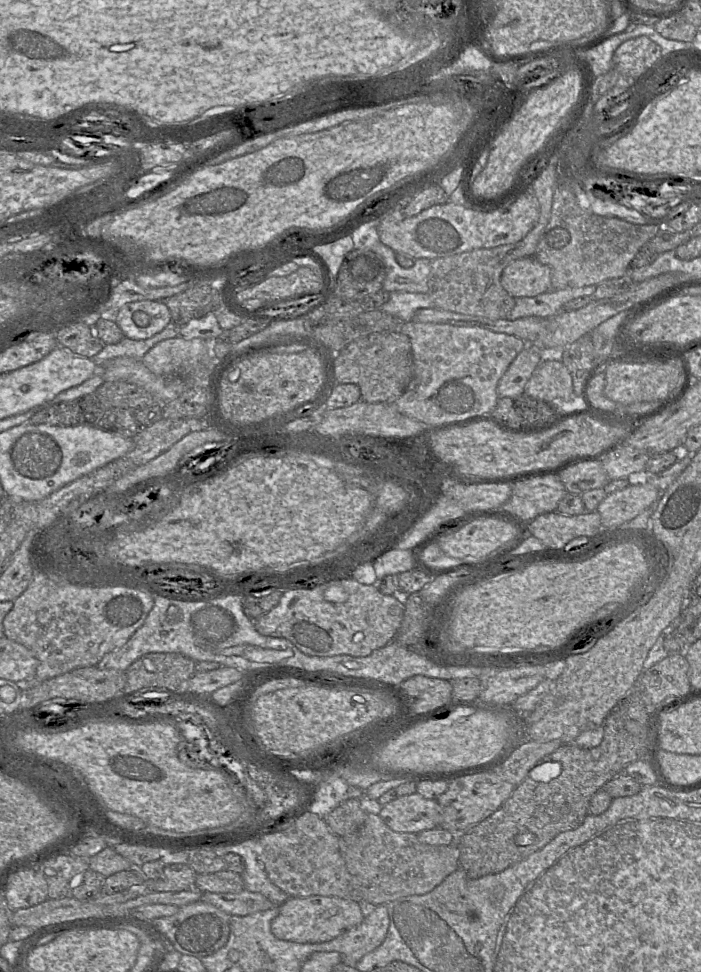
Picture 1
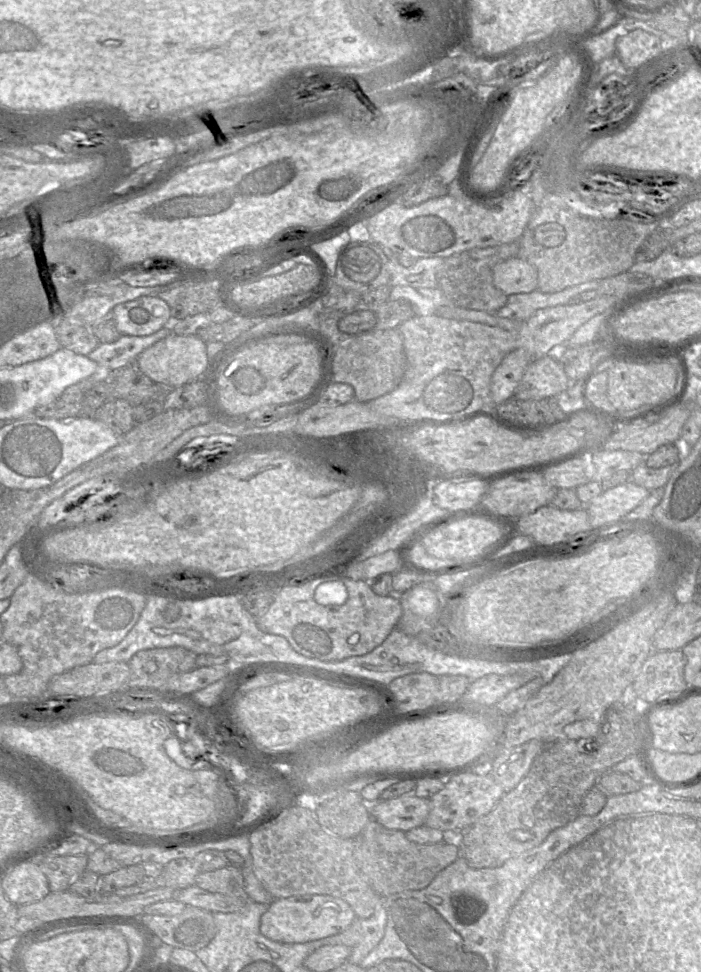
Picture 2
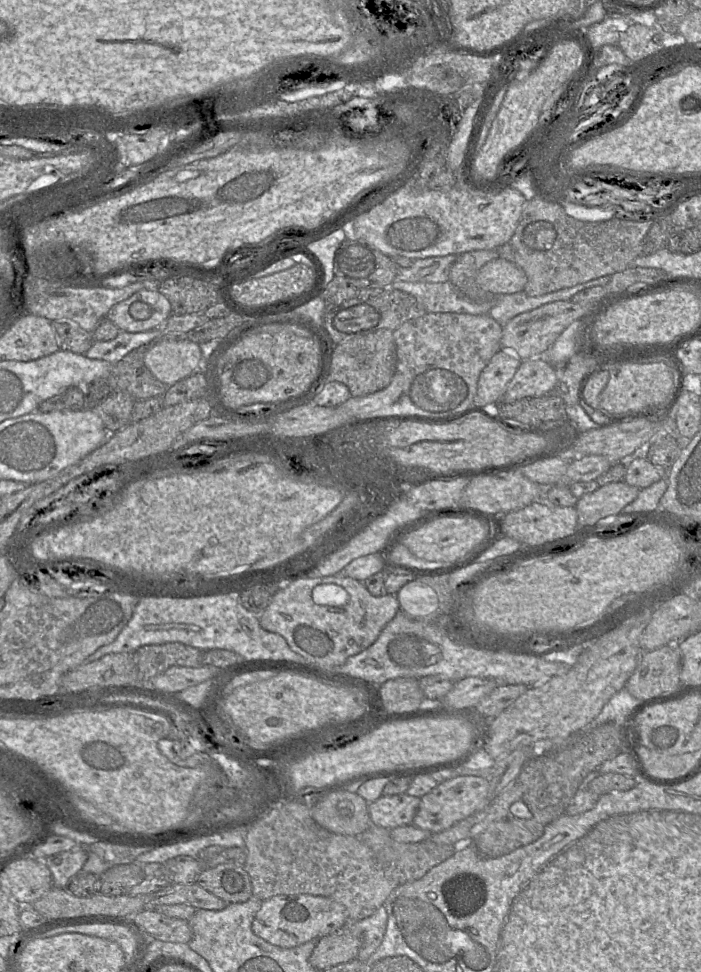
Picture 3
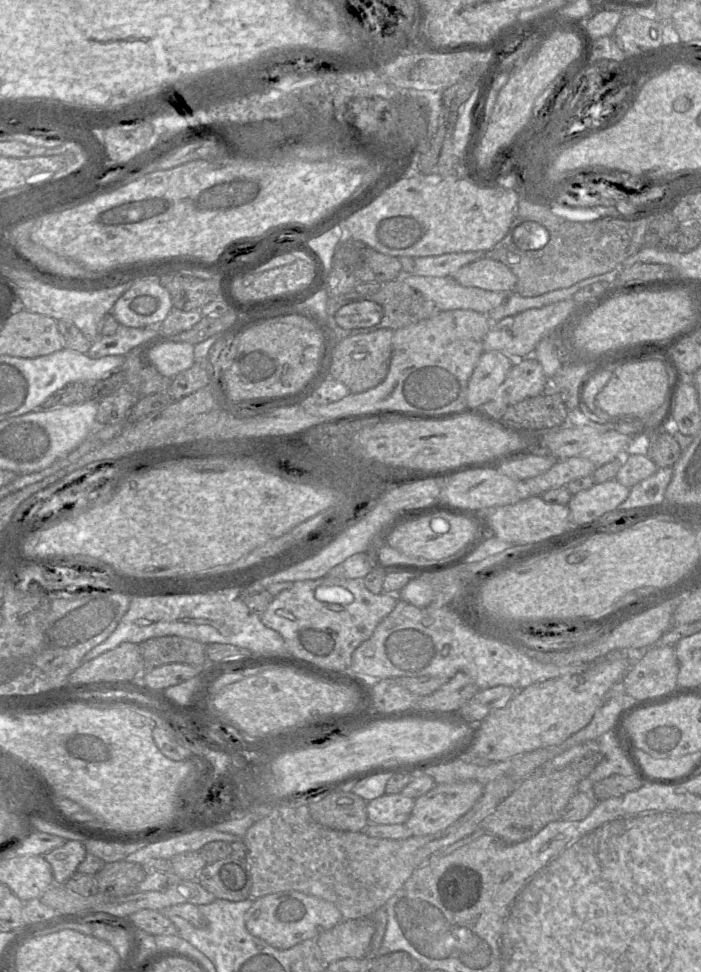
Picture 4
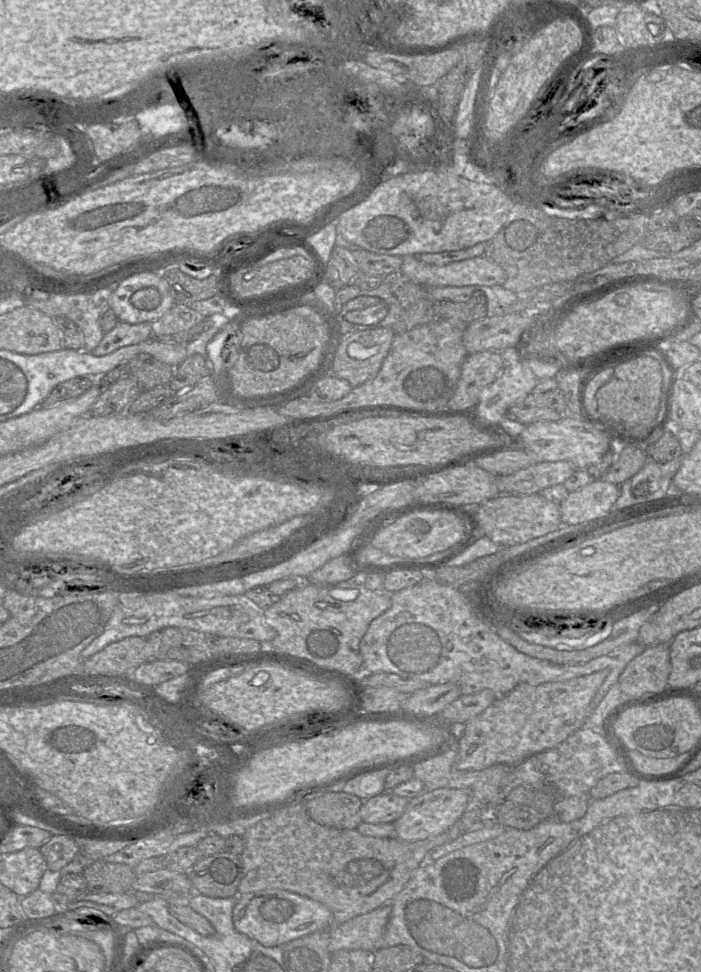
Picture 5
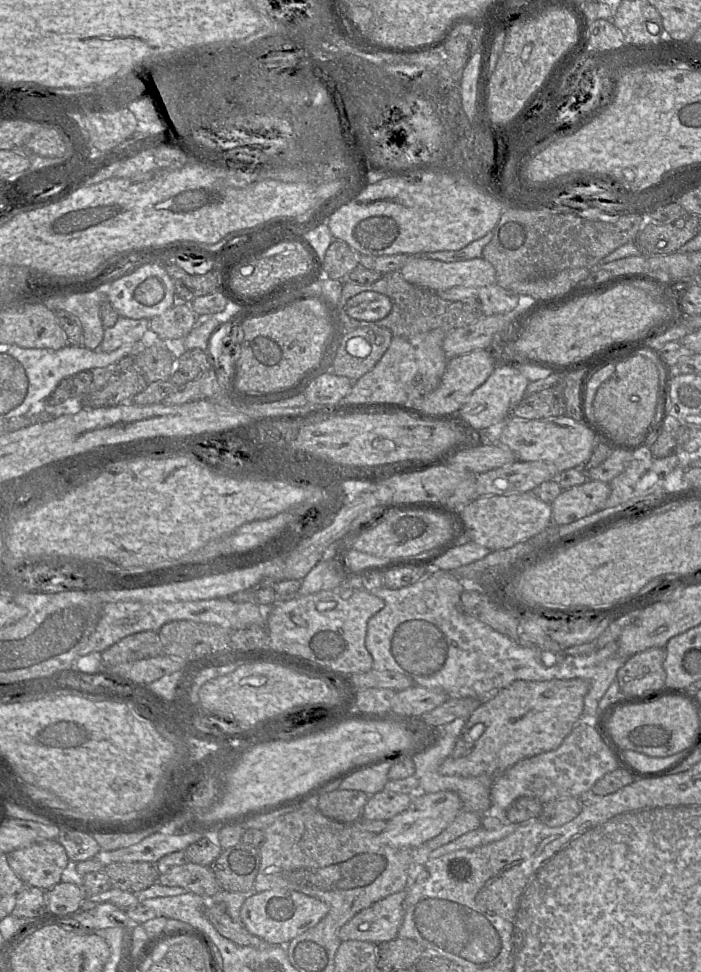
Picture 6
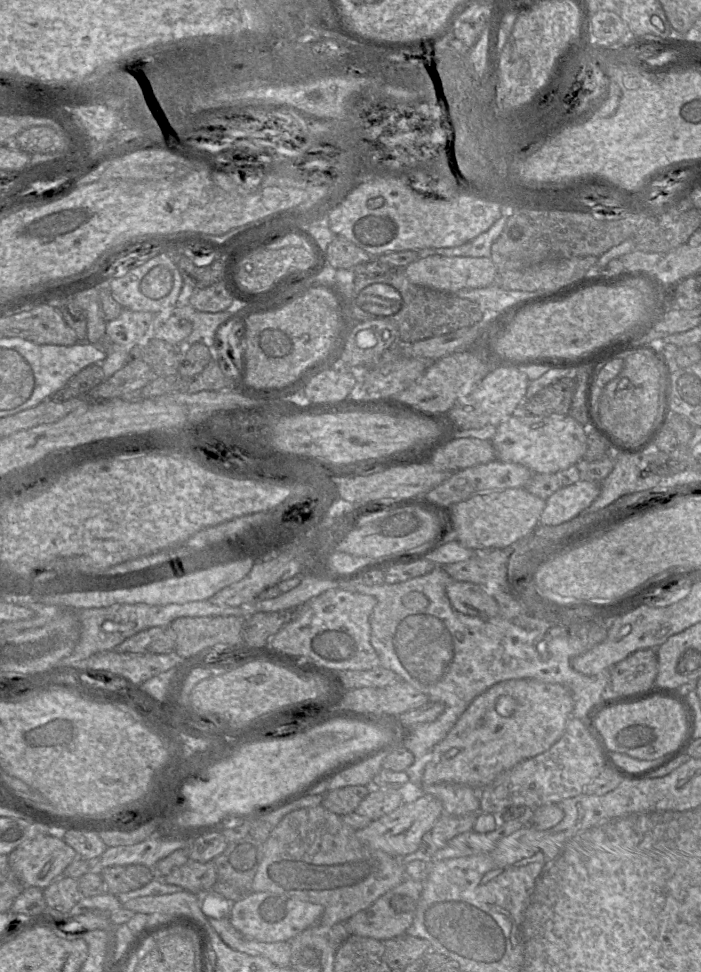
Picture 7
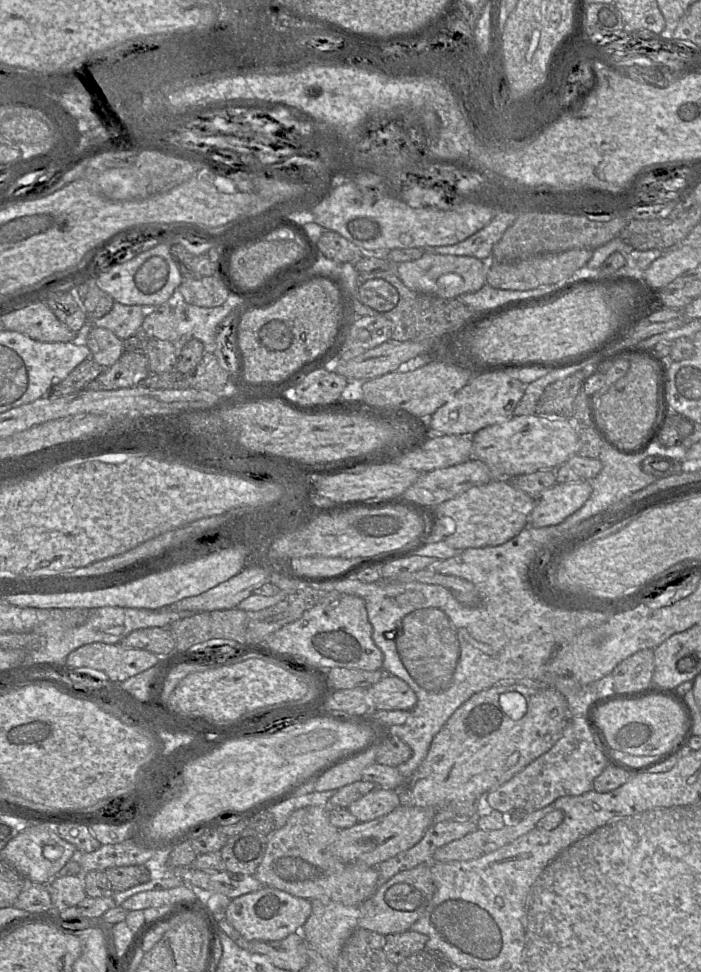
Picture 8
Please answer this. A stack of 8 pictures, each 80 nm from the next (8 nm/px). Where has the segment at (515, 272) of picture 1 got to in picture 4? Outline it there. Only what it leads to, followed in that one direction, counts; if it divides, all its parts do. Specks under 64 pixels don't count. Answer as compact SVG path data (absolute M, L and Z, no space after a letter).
M481 258L461 267L454 279L462 286L489 291L513 291L516 275L502 262Z

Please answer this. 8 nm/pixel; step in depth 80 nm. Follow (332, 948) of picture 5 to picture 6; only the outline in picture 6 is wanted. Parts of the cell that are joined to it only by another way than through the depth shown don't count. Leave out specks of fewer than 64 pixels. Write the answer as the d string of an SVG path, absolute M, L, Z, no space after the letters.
M406 892L391 894L357 913L340 929L340 941L358 940L379 945L397 938L404 918Z

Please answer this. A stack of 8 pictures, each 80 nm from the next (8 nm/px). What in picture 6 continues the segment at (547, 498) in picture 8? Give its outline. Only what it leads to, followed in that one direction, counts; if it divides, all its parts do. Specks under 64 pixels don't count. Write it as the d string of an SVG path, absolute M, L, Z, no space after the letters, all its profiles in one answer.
M588 479L581 485L574 486L570 489L563 490L556 499L551 503L551 524L568 525L577 520L592 515L598 510L604 508L604 503L611 493L609 483Z

